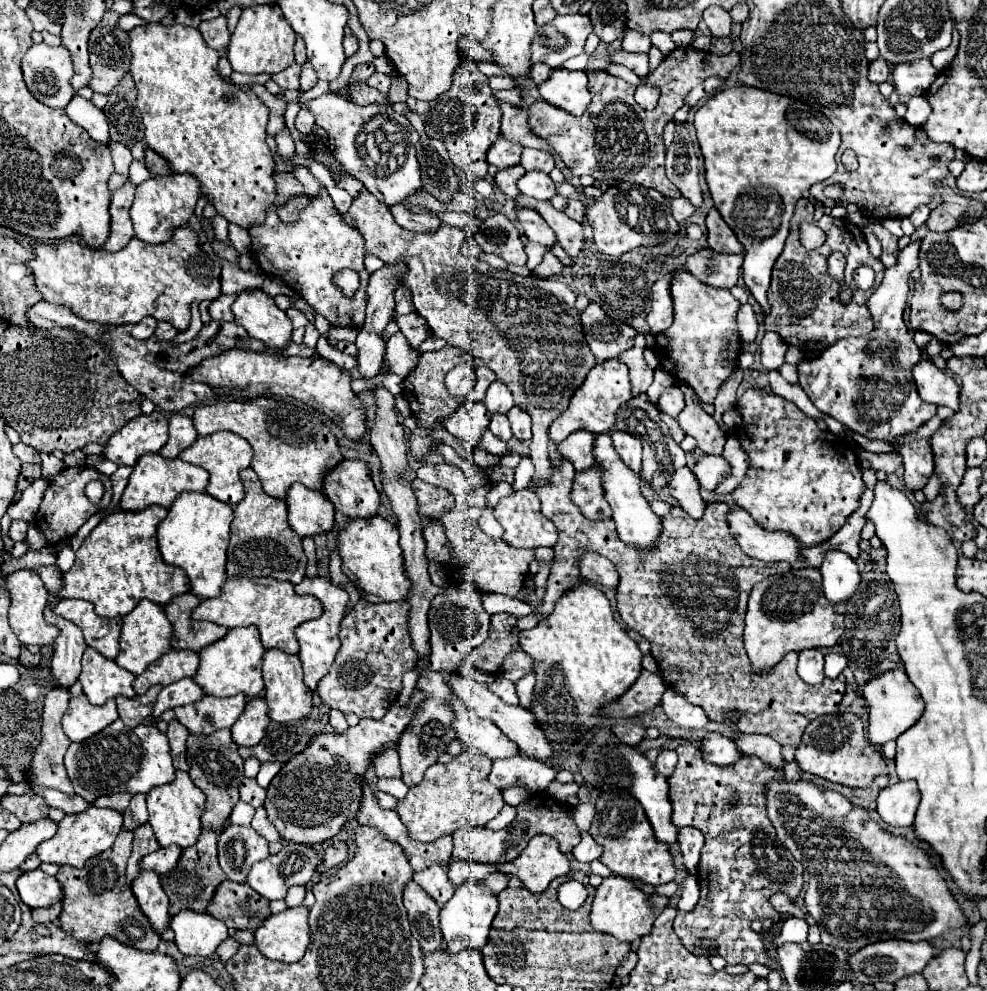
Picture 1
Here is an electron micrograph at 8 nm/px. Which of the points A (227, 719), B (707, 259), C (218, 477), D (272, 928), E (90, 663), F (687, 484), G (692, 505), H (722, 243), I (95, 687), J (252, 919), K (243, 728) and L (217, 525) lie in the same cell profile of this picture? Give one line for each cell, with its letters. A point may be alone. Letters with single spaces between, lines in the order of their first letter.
A
B
C
D
E I
F G
H
J
K
L

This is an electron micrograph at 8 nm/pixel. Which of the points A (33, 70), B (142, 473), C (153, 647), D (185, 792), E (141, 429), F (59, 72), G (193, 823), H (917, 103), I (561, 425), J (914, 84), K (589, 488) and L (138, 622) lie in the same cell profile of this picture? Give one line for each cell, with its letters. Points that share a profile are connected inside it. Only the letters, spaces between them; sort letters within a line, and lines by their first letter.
A F
B
C L
D G
E
H
I
J
K

